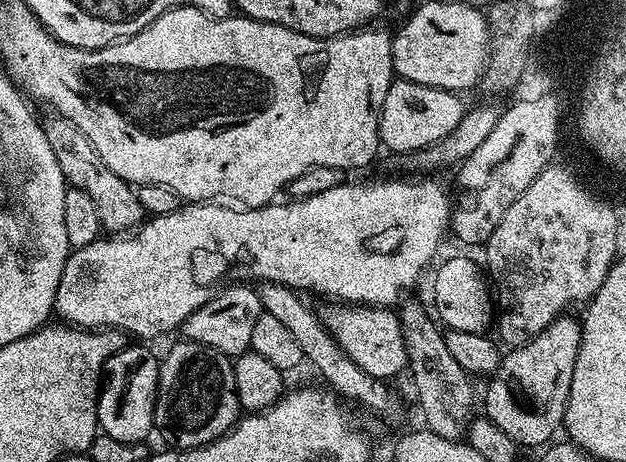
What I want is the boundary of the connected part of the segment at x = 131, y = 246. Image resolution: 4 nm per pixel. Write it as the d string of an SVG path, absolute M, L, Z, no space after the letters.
M437 178L405 179L409 180L361 180L358 184L346 182L335 186L331 190L323 190L323 194L315 194L302 200L290 199L289 204L270 202L264 204L262 208L226 206L221 202L182 203L181 207L176 208L171 214L146 219L136 229L135 234L113 234L108 238L98 238L95 242L91 242L82 248L72 249L67 262L63 266L63 274L59 278L59 290L57 291L57 303L55 305L56 315L64 323L74 328L88 328L90 330L111 328L124 332L130 337L149 342L152 336L161 336L164 332L176 333L180 329L181 323L188 316L195 314L195 310L199 310L199 306L203 306L211 297L217 295L222 285L228 281L225 280L228 276L233 279L230 280L233 282L253 282L249 280L257 280L256 282L285 284L294 290L306 288L309 292L313 292L317 288L319 295L330 296L333 302L344 302L349 306L389 308L393 306L393 303L396 305L406 295L404 292L408 288L415 287L417 279L424 274L425 267L429 263L432 265L438 259L437 251L441 248L441 239L444 238L445 232L447 236L451 228L451 196L450 193L449 196L445 193L444 186L437 181Z

